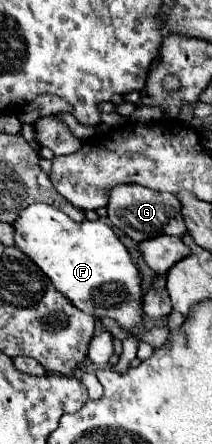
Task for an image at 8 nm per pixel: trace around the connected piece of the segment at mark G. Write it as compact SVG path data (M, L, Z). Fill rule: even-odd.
M116 185L110 191L110 201L106 205L108 219L116 229L128 235L134 241L144 241L154 235L184 235L186 225L180 213L178 199L172 193L158 193L150 191L140 185Z

